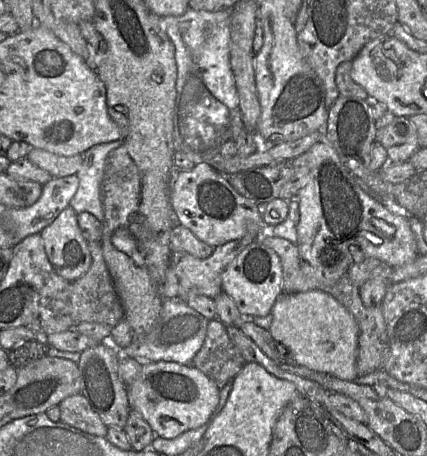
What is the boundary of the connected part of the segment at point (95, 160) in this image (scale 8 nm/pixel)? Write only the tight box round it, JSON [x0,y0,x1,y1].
[69,138,122,222]

